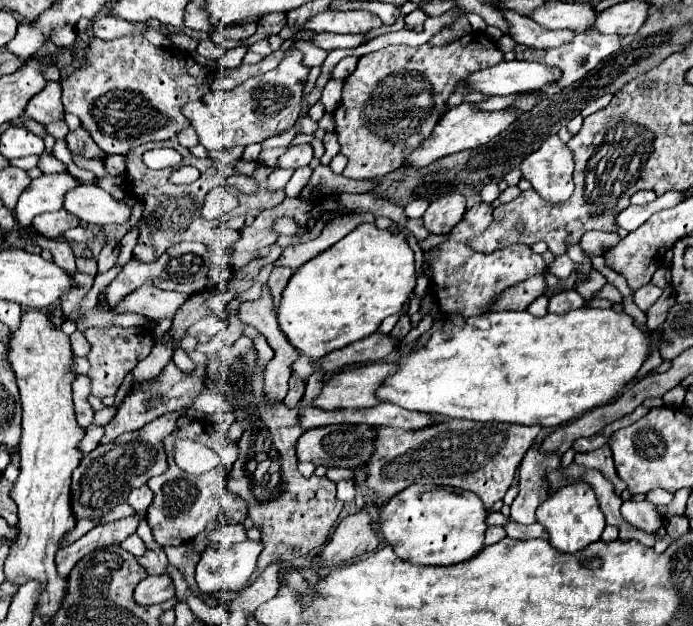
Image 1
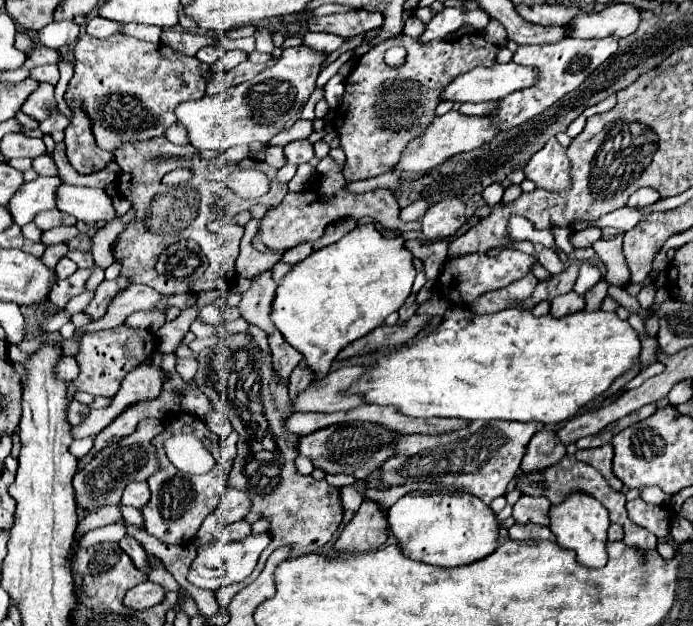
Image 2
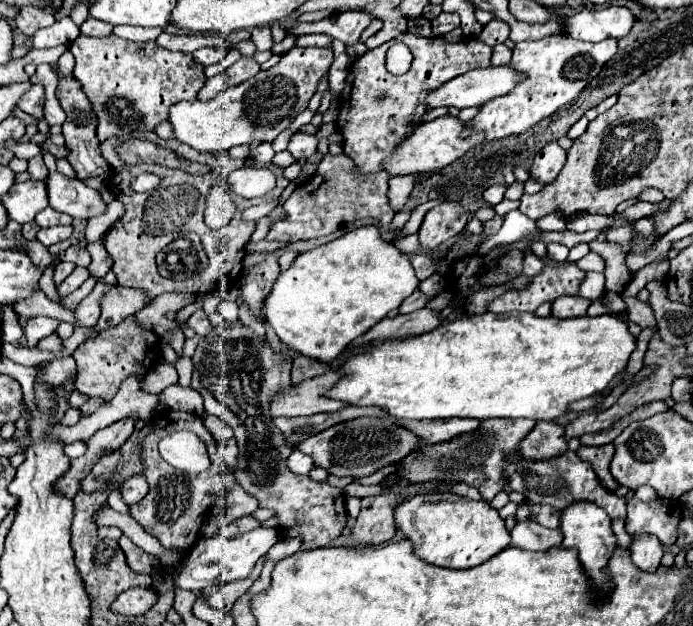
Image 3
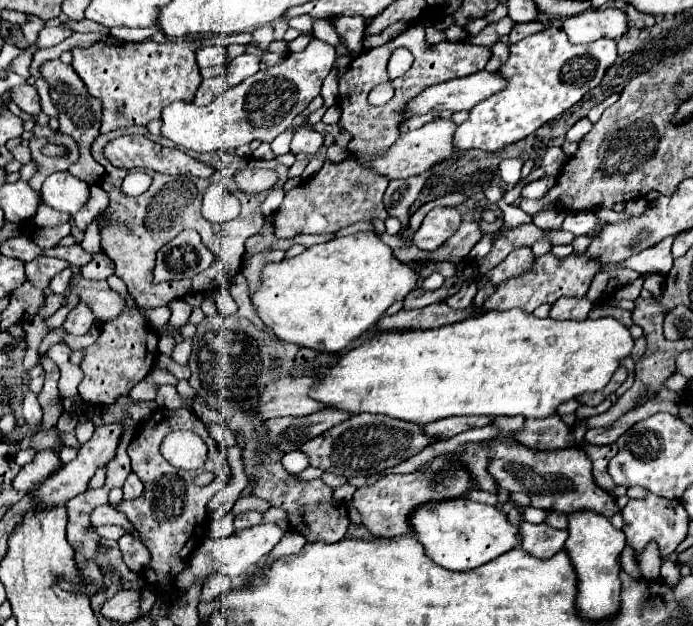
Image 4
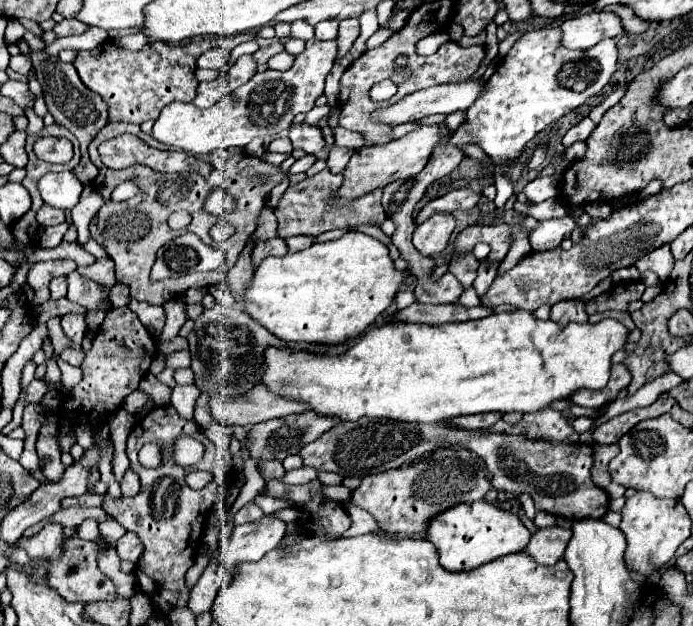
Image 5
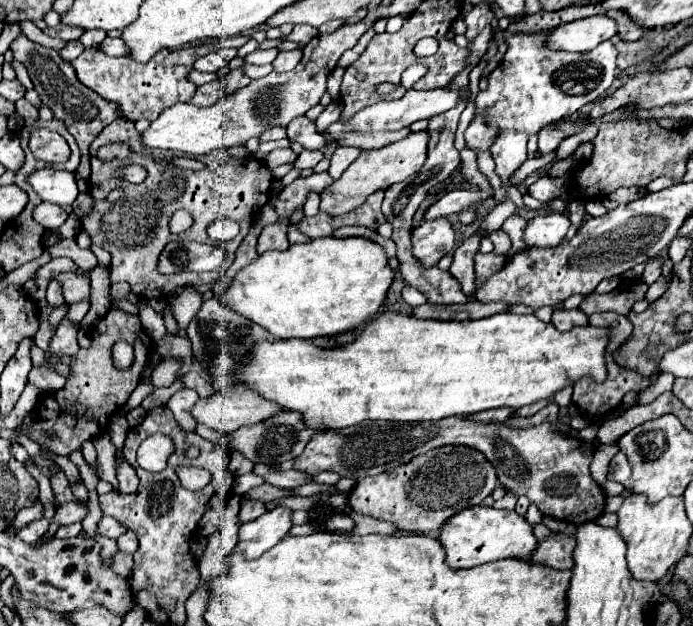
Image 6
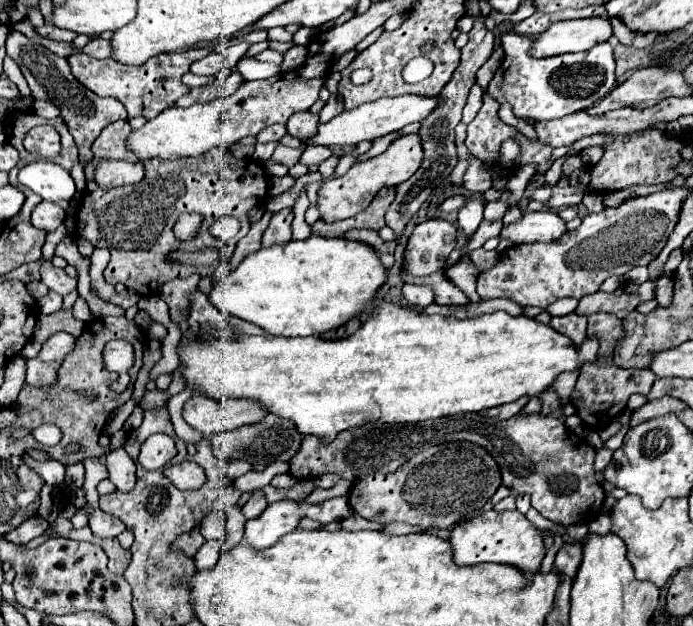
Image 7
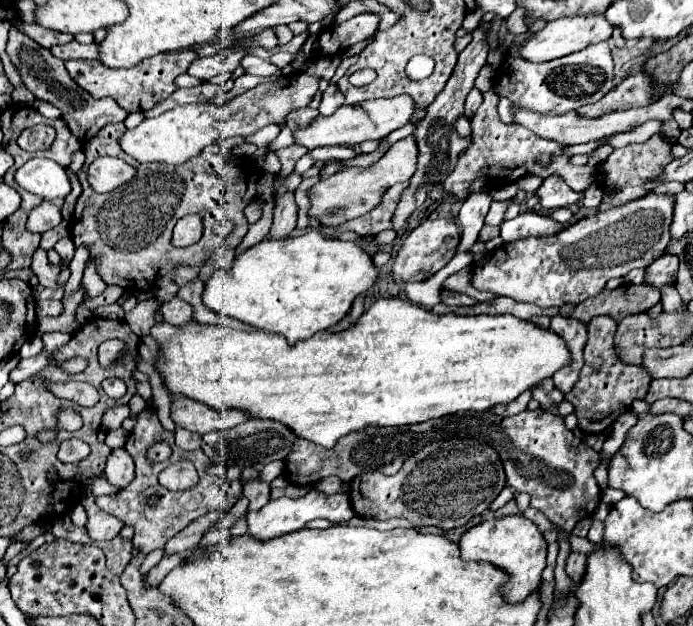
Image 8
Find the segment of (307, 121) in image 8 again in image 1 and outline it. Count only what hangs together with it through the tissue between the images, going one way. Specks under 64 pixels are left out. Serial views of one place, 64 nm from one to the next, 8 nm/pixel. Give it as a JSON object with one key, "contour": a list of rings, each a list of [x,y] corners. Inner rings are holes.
{"contour":[[[300,144],[300,146],[290,146],[286,150],[286,154],[282,154],[278,158],[278,164],[274,166],[274,170],[280,170],[280,168],[290,168],[290,170],[298,170],[302,166],[308,166],[312,162],[312,146],[310,144]]]}

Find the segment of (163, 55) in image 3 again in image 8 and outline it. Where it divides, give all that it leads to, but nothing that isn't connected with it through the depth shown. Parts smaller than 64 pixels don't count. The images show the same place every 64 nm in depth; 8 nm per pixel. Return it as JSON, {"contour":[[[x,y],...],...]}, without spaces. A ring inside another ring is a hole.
{"contour":[[[178,50],[168,54],[158,54],[148,60],[142,60],[142,64],[136,64],[132,68],[110,68],[102,64],[100,60],[66,60],[66,68],[74,82],[82,86],[92,96],[112,96],[126,112],[148,112],[152,110],[160,100],[166,100],[170,94],[178,90],[176,76],[184,74],[188,66],[198,58],[194,50]]]}

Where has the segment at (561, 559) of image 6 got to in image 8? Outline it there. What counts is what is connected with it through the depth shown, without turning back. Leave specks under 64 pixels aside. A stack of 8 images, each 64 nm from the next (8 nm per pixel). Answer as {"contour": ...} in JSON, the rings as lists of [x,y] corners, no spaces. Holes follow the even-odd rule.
{"contour":[[[570,552],[570,556],[566,558],[566,574],[574,580],[574,582],[580,582],[580,576],[584,574],[584,560],[586,560],[586,554],[582,552]]]}

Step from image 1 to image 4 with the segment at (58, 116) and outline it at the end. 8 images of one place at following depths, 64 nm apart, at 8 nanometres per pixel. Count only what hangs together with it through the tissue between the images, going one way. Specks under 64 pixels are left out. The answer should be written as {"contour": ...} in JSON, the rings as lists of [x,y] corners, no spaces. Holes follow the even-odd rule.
{"contour":[[[22,84],[22,86],[12,88],[10,92],[12,92],[14,102],[20,106],[20,110],[24,110],[24,112],[28,112],[32,116],[38,116],[42,112],[42,108],[40,108],[40,96],[36,92],[36,86]]]}

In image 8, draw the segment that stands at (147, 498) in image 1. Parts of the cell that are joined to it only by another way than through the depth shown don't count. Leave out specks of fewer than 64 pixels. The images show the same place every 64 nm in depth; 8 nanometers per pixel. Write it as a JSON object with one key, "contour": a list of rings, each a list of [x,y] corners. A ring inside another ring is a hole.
{"contour":[[[124,448],[112,450],[104,468],[104,478],[118,490],[126,488],[134,480],[134,460]]]}

